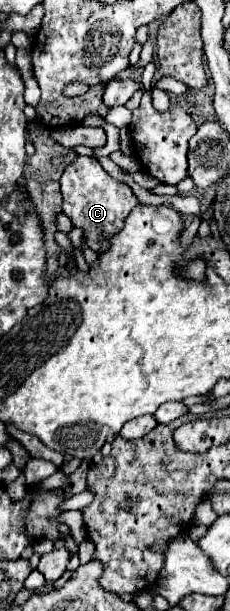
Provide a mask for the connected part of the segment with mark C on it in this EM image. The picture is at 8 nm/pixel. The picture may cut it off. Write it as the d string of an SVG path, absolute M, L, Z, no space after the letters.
M77 155L61 175L61 195L63 195L63 213L73 221L75 227L81 227L87 235L87 245L101 253L107 249L107 243L101 243L105 237L117 233L129 215L129 211L139 203L135 193L121 181L113 179L97 159Z

